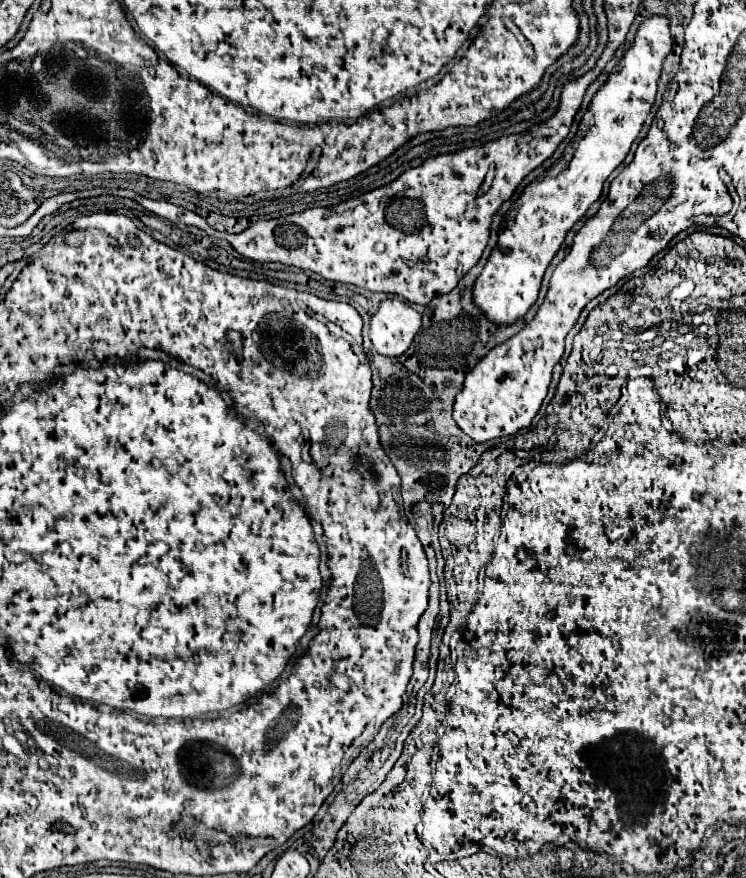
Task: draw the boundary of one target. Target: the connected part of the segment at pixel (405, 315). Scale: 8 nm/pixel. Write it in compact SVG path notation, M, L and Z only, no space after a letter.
M391 298L383 300L375 316L371 318L371 342L373 348L387 356L399 358L411 346L417 330L421 328L421 314L415 312L407 302Z

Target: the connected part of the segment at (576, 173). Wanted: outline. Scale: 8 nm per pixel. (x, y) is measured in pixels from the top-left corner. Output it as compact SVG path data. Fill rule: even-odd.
M653 16L639 26L635 44L623 56L619 66L615 66L607 84L595 94L585 112L569 146L571 158L567 170L563 170L561 176L539 178L529 184L505 214L505 230L501 230L499 244L491 252L473 290L473 300L477 300L477 306L481 306L493 322L513 324L517 318L525 316L537 300L543 274L561 248L567 232L587 208L599 200L605 180L629 154L629 148L653 106L661 64L669 54L671 44L667 18Z

